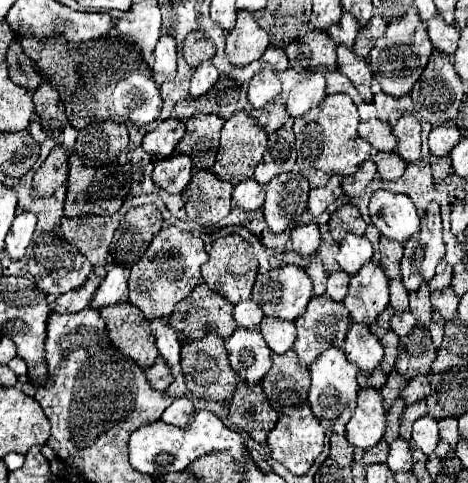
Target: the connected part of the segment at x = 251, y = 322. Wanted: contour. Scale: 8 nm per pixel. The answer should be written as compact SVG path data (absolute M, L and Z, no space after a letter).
M253 300L247 302L239 302L235 304L235 322L239 328L257 328L259 322L263 320L263 310L259 306L255 306Z

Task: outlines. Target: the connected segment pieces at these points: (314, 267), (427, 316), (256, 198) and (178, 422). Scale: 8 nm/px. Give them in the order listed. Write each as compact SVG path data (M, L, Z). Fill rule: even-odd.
M313 258L305 272L307 272L307 276L309 276L311 282L313 282L313 296L321 296L321 294L325 294L327 274L325 274L325 270L323 270L323 266L321 266L321 260L319 260L319 258Z
M423 284L421 288L419 288L419 292L415 292L415 294L409 294L409 310L411 310L411 314L417 318L417 322L419 324L423 324L425 328L429 326L429 322L431 322L431 304L429 304L429 286L427 284Z
M255 180L241 182L239 186L233 188L233 204L245 212L259 210L263 206L263 198L265 198L265 188Z
M175 398L173 404L167 406L167 410L163 412L161 420L175 426L187 426L191 422L191 412L193 412L193 404L189 398Z

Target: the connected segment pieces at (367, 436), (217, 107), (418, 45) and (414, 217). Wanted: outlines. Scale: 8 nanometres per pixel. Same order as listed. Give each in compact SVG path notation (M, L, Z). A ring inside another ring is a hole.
M361 388L357 398L357 408L347 422L347 442L351 446L369 450L375 448L377 442L385 434L385 408L381 394L375 388Z
M221 74L219 82L203 94L203 98L187 98L175 104L177 118L185 124L195 112L203 114L217 114L219 118L231 118L231 114L245 110L249 112L253 106L247 100L247 92L229 76Z
M409 8L397 22L387 26L385 36L379 38L379 42L375 42L375 46L373 46L371 54L369 54L369 66L371 66L371 70L375 74L375 80L381 86L381 92L385 92L385 94L389 94L393 98L401 98L401 96L409 94L413 84L423 74L431 52L433 52L433 46L429 42L427 30L419 20L417 10Z
M377 190L371 196L369 214L373 226L381 232L381 236L399 244L405 244L411 238L411 234L417 234L421 224L411 198L387 190Z

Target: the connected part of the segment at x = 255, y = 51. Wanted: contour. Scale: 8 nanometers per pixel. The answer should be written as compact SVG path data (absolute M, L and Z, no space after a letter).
M239 12L235 30L227 34L227 46L225 46L231 66L241 68L251 64L253 60L259 60L267 50L267 46L269 46L267 32L257 26L251 14Z

